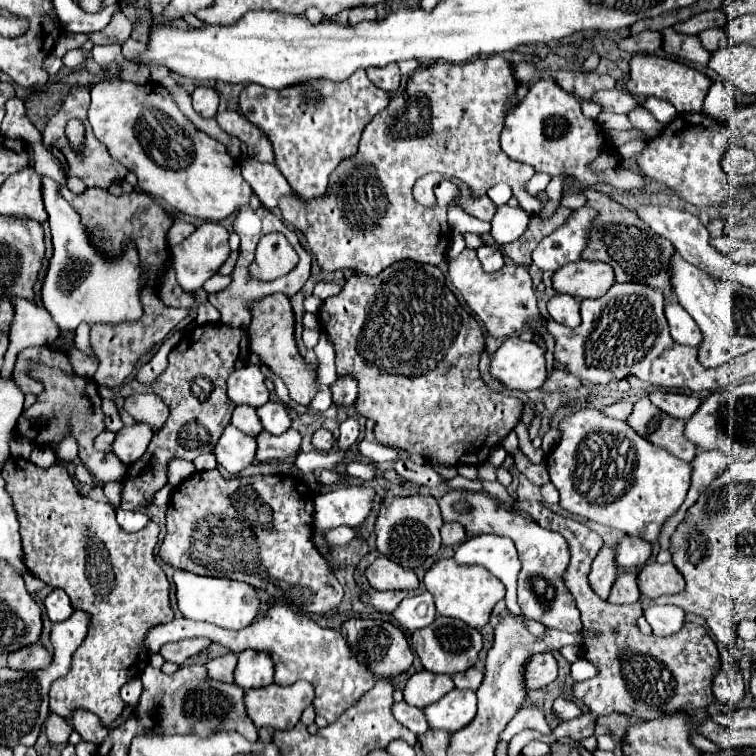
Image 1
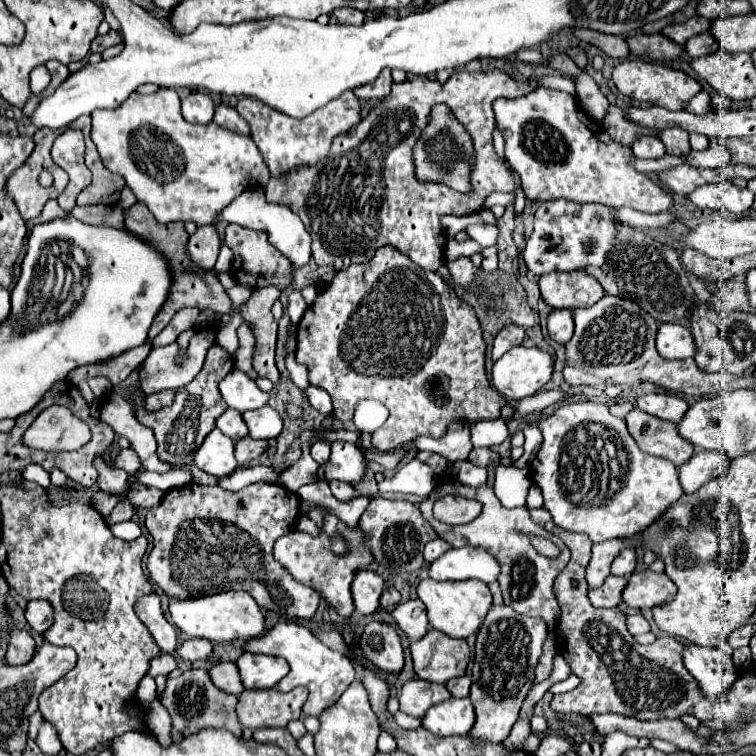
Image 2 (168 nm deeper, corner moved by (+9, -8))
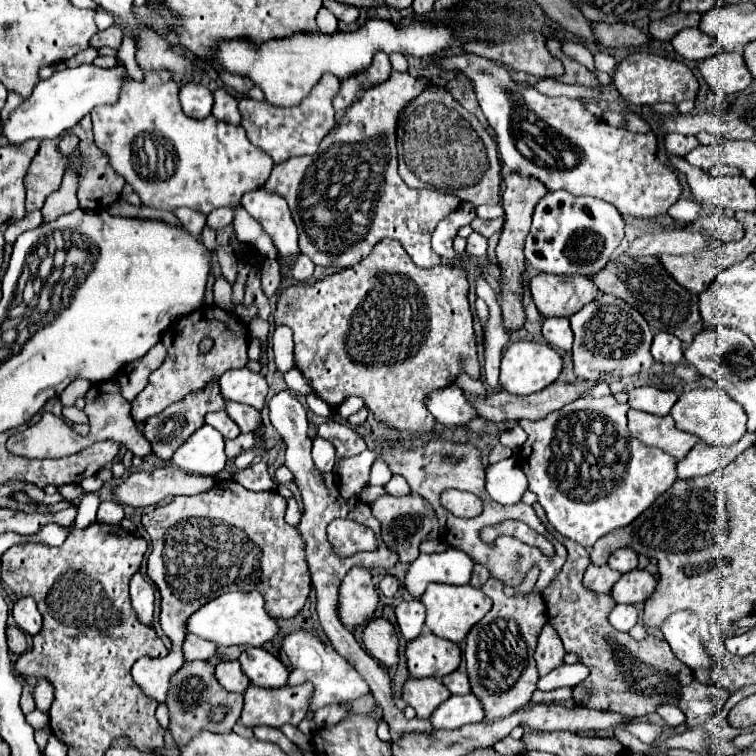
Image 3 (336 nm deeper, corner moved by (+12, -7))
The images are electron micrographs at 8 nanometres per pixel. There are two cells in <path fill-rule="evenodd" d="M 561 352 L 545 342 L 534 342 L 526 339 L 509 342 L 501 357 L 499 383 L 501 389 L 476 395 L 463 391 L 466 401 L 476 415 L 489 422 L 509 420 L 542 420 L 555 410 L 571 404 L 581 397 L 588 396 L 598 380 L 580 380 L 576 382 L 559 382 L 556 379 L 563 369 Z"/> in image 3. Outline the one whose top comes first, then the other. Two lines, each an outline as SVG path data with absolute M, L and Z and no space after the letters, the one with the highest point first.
M526 339L509 342L501 357L499 383L501 389L512 394L529 395L544 391L549 384L555 383L563 369L561 352L545 342Z
M577 379L576 382L559 382L549 384L544 391L535 392L529 395L519 395L512 394L504 389L498 389L498 391L491 391L483 393L483 395L476 395L469 391L463 391L466 401L474 411L476 415L483 420L488 420L489 422L504 422L509 420L542 420L546 415L551 414L555 410L560 410L560 408L571 404L581 397L588 396L592 388L599 384L598 380L580 380Z

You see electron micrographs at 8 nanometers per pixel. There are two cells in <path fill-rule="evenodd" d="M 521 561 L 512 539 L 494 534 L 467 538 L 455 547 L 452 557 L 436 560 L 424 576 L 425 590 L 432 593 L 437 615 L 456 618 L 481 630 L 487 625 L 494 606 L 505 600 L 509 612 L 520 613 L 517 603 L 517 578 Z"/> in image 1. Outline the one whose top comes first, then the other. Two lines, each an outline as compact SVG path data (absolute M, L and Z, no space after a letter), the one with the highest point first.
M494 534L467 538L455 547L451 559L461 566L481 566L504 583L505 604L509 612L520 613L517 603L517 578L521 561L512 539Z
M449 557L436 560L427 570L423 581L425 590L434 596L437 615L460 619L476 630L487 625L494 606L505 600L506 588L500 579L481 566L461 566Z

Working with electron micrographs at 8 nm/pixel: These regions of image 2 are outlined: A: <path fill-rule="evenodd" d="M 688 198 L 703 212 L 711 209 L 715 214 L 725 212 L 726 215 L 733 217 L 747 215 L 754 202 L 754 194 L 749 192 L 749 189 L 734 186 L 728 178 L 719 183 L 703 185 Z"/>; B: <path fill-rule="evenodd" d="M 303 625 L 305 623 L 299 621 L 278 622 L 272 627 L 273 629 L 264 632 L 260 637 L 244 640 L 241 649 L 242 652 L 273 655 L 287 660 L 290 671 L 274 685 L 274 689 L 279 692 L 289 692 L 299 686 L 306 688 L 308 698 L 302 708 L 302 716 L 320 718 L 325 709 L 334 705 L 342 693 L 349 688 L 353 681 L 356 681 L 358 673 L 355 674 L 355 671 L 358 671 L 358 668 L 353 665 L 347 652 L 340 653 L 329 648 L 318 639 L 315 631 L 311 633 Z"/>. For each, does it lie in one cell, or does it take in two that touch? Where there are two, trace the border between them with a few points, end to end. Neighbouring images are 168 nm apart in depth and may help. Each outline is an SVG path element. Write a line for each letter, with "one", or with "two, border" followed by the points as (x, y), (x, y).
A: one
B: one

